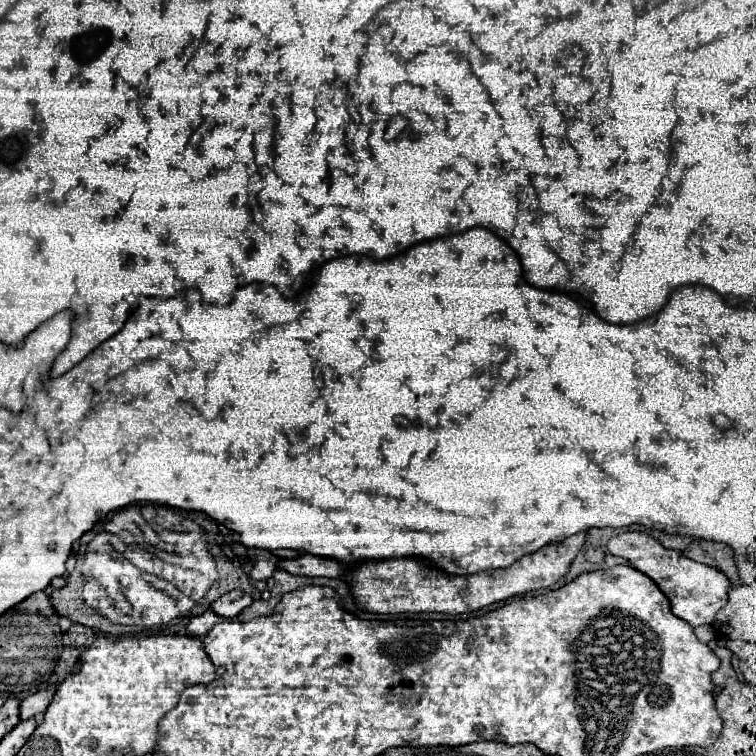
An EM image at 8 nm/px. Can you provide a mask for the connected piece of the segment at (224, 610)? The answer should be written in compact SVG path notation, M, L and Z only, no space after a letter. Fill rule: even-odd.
M230 590L222 594L218 600L212 602L212 610L222 618L234 618L238 612L242 612L246 606L250 606L252 598L240 590Z

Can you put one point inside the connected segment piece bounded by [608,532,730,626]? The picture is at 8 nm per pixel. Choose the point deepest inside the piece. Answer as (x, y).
(696, 591)

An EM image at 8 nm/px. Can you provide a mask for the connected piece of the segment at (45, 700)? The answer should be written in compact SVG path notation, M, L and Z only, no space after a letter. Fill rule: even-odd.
M50 684L46 690L40 690L32 696L28 696L28 698L24 698L22 708L20 708L20 718L28 720L28 718L34 718L34 716L42 714L48 708L54 692L56 692L56 684Z

